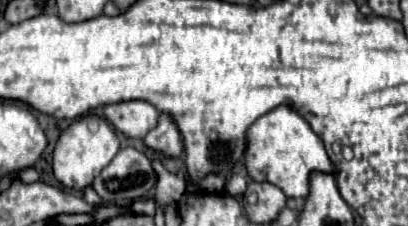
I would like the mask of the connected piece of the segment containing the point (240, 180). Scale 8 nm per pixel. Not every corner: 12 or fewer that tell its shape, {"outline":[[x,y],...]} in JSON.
{"outline":[[231,174],[223,186],[227,194],[239,198],[247,188],[247,180]]}

